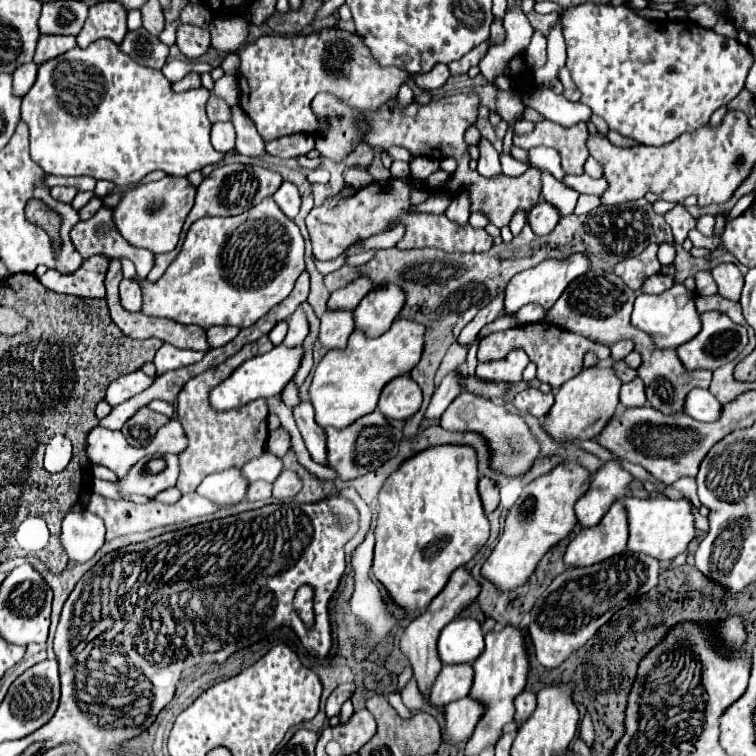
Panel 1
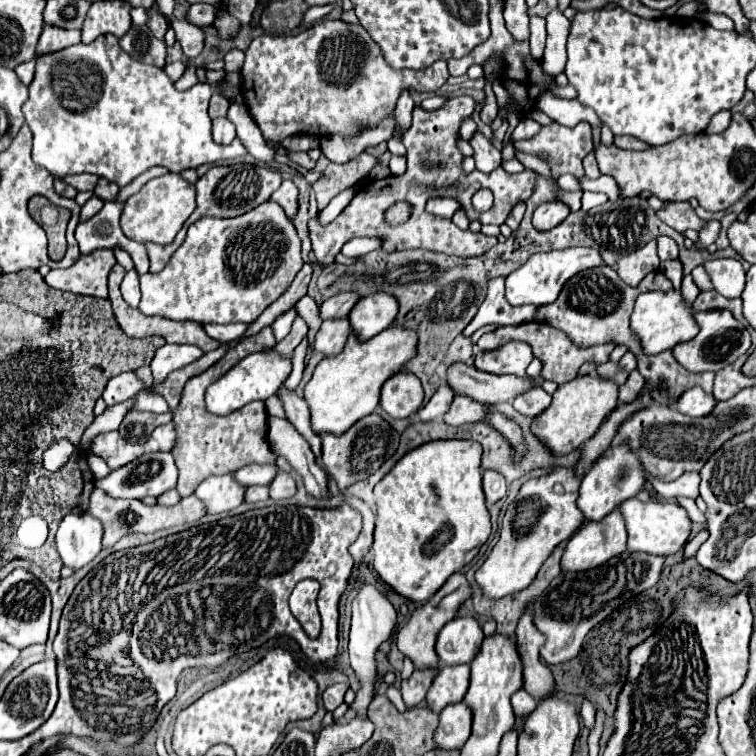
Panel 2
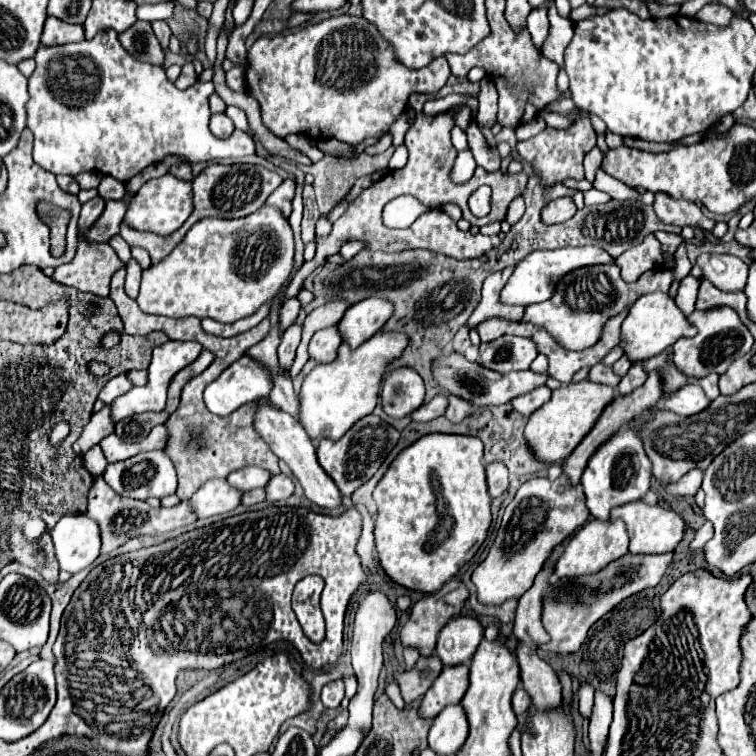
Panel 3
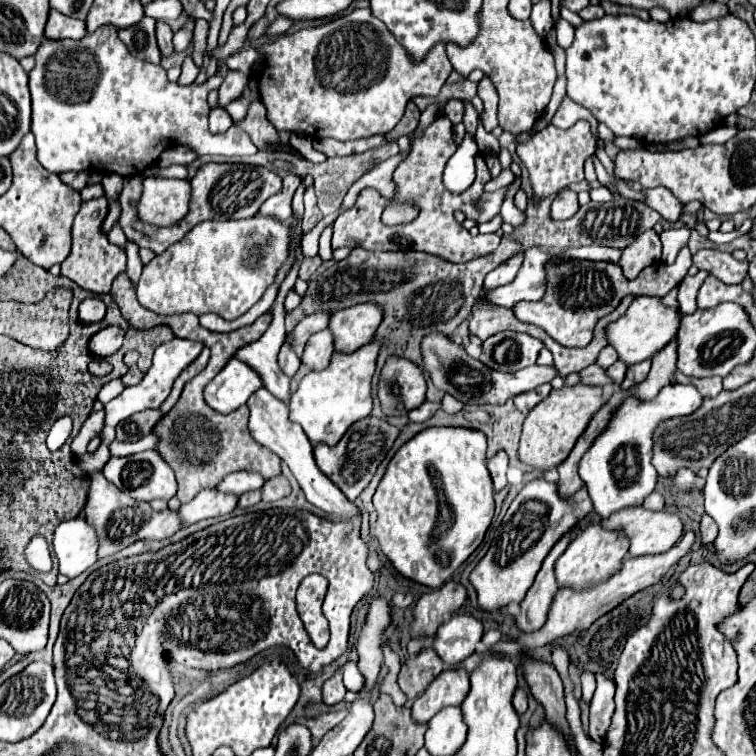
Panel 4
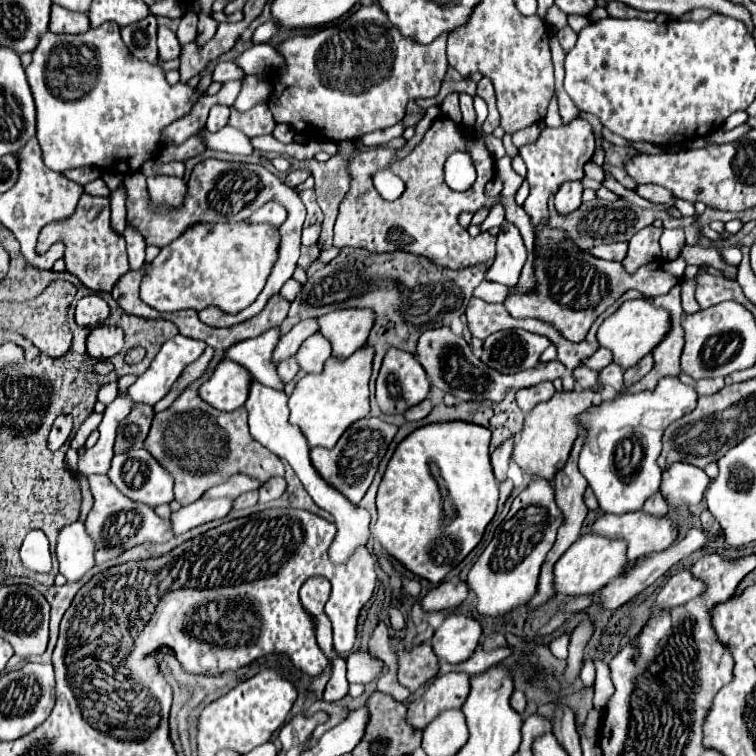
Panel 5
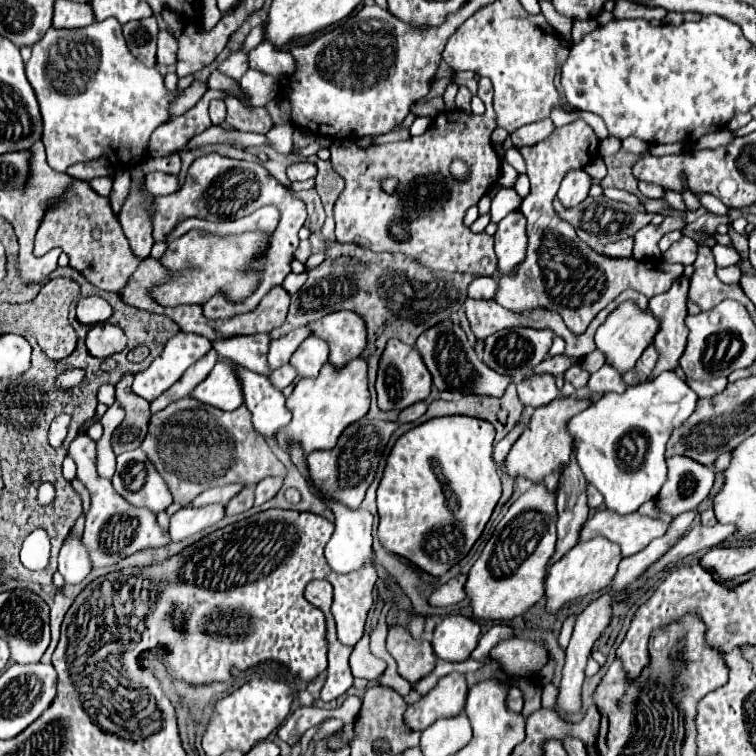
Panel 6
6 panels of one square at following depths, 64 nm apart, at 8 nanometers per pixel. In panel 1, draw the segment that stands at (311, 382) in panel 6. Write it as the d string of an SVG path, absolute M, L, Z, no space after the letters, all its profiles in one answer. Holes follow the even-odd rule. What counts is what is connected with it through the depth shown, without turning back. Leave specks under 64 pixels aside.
M396 318L388 332L378 338L366 338L362 330L350 334L348 346L342 350L330 350L316 366L310 400L316 410L316 422L322 428L346 428L358 418L376 410L382 388L398 376L408 374L422 356L424 346L422 324Z

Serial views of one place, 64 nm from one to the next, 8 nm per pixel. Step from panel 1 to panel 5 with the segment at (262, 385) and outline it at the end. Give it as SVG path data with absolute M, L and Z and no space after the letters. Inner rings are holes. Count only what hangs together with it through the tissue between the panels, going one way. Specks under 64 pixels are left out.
M224 358L212 378L202 384L200 398L216 410L232 412L244 406L252 380L254 378L244 370L244 366Z

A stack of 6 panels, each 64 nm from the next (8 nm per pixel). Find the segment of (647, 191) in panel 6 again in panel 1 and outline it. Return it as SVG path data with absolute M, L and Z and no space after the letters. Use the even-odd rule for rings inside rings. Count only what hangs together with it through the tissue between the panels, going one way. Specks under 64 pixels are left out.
M678 204L676 208L672 208L664 218L666 218L666 222L672 228L676 244L682 244L688 238L688 232L696 226L696 220L686 212L686 208L682 204Z

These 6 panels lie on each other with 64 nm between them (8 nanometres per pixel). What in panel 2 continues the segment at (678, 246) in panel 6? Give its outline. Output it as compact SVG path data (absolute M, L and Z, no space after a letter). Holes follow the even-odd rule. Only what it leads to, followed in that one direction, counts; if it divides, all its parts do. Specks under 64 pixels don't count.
M732 258L710 260L704 264L704 268L710 274L716 292L720 292L726 298L740 298L746 282L746 272L738 260Z

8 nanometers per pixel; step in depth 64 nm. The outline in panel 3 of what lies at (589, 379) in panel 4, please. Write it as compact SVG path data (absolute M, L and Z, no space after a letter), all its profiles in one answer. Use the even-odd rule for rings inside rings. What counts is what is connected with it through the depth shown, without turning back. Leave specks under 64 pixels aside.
M596 364L590 368L590 380L592 382L598 382L598 384L608 384L608 386L618 386L620 382L620 376L612 370L612 366L602 366L602 364Z

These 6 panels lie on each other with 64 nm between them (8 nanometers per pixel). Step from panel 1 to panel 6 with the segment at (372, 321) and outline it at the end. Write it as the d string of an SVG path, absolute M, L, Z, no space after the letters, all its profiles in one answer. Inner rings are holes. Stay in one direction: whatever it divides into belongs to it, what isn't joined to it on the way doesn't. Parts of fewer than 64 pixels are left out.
M350 310L332 312L310 324L310 330L312 334L326 338L330 346L328 362L332 366L344 366L366 348L366 324L362 316Z

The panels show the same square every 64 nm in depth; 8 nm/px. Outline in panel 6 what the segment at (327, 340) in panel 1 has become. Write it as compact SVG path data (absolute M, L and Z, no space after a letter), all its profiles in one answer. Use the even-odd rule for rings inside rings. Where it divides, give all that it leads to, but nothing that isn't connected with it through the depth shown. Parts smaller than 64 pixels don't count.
M312 334L302 342L302 346L298 346L294 358L290 358L290 364L298 370L300 378L314 378L318 376L326 360L328 360L328 344Z

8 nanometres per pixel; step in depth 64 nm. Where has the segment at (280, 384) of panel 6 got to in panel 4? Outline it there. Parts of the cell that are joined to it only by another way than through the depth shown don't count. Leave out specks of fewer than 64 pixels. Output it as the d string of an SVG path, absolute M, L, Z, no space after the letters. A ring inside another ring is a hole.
M288 338L288 340L282 344L282 348L280 348L278 364L280 364L282 372L284 372L286 376L290 376L290 378L296 374L296 370L298 370L298 366L300 366L300 360L298 360L298 356L294 354L294 350L292 350L292 346L290 346L290 338Z

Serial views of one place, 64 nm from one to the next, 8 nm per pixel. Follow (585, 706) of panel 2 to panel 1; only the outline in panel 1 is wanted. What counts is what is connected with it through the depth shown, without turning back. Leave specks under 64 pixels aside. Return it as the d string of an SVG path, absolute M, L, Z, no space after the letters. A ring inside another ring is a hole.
M590 714L584 716L584 720L582 720L582 724L580 724L580 734L578 734L578 738L584 740L588 748L592 746L592 742L594 742L594 726L592 726L592 720L590 720Z

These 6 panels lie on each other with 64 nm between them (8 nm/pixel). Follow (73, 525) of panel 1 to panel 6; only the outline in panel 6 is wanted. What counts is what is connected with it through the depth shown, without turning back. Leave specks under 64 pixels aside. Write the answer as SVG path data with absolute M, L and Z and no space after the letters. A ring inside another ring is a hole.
M70 532L58 554L58 572L64 576L66 584L78 584L88 576L90 570L92 566L86 546L82 546L82 536Z

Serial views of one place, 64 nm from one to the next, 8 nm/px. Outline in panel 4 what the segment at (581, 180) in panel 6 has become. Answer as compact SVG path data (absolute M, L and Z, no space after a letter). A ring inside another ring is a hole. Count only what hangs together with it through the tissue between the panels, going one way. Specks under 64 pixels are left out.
M572 190L560 192L550 206L550 218L556 218L556 220L566 220L576 212L578 212L578 198L576 198L576 192Z

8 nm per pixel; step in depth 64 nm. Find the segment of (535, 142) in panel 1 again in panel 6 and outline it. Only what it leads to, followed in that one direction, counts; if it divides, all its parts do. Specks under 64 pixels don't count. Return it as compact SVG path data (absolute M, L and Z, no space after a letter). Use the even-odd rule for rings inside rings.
M584 120L570 122L554 130L554 134L542 142L520 148L520 154L524 156L532 186L530 194L520 204L520 210L528 220L528 256L518 266L514 276L498 278L500 288L496 302L500 306L516 314L536 308L554 310L562 316L572 334L584 334L594 316L626 288L650 292L650 296L670 290L672 282L680 278L684 270L682 264L670 264L664 260L638 262L634 258L606 258L588 248L576 236L574 228L556 216L552 200L556 198L562 178L568 174L568 170L586 166L598 154L596 134Z

